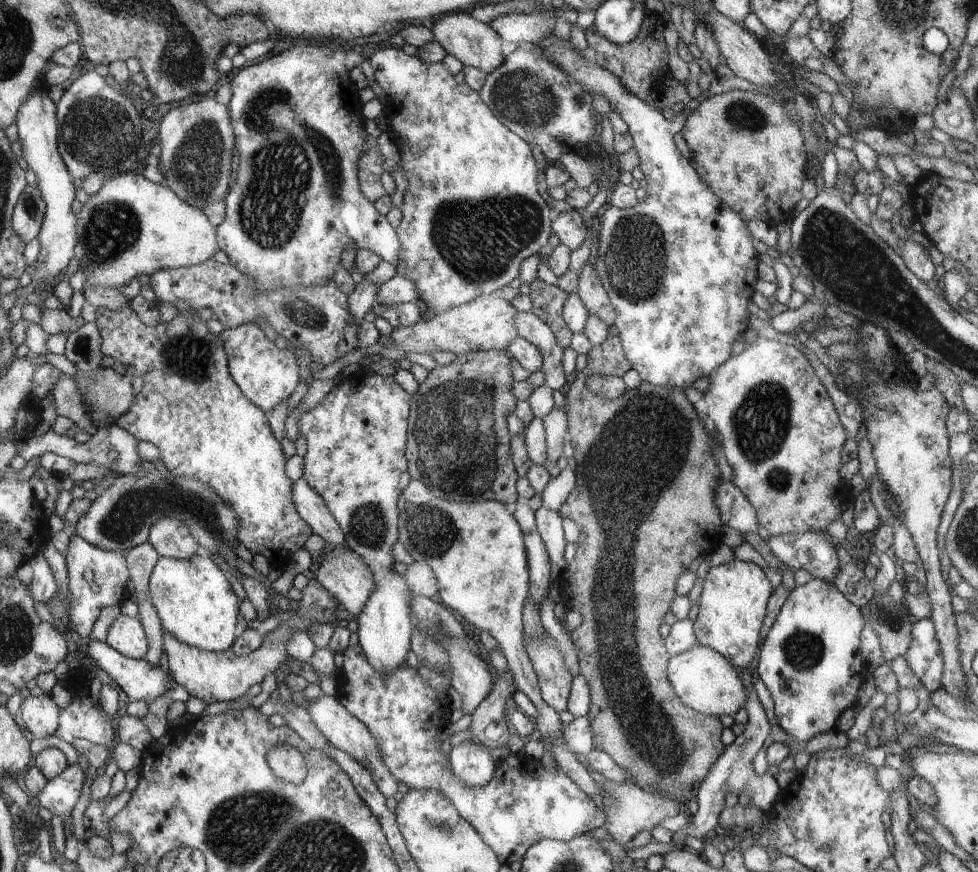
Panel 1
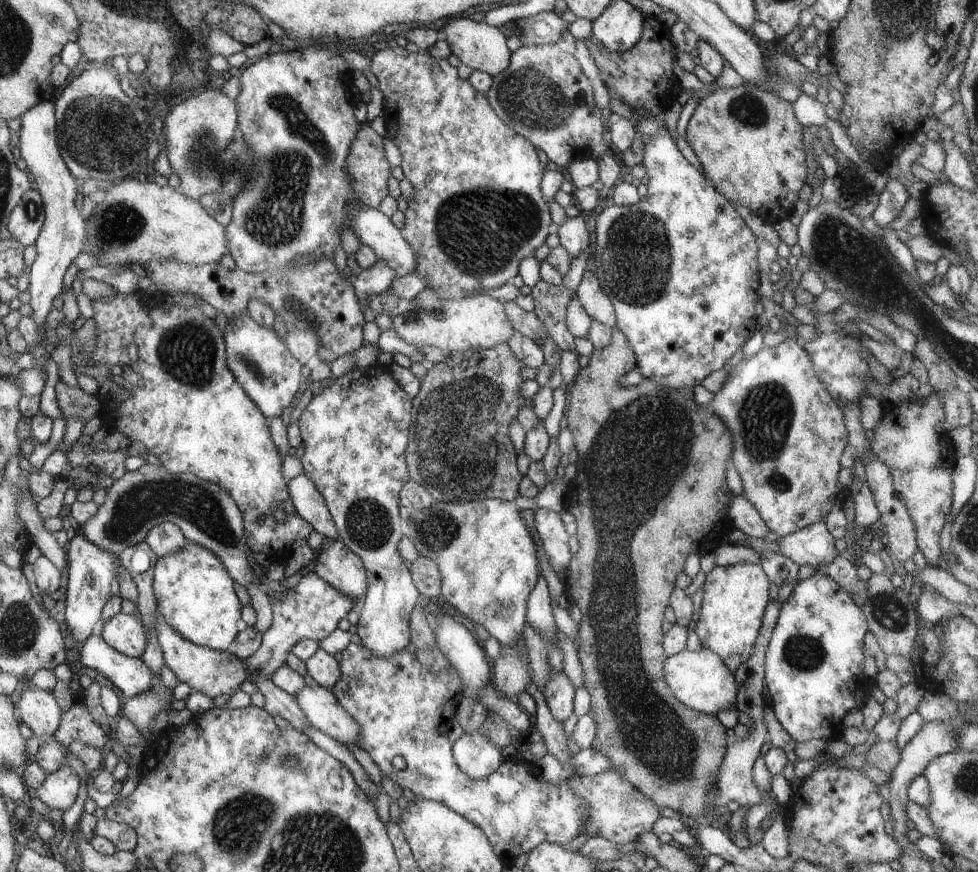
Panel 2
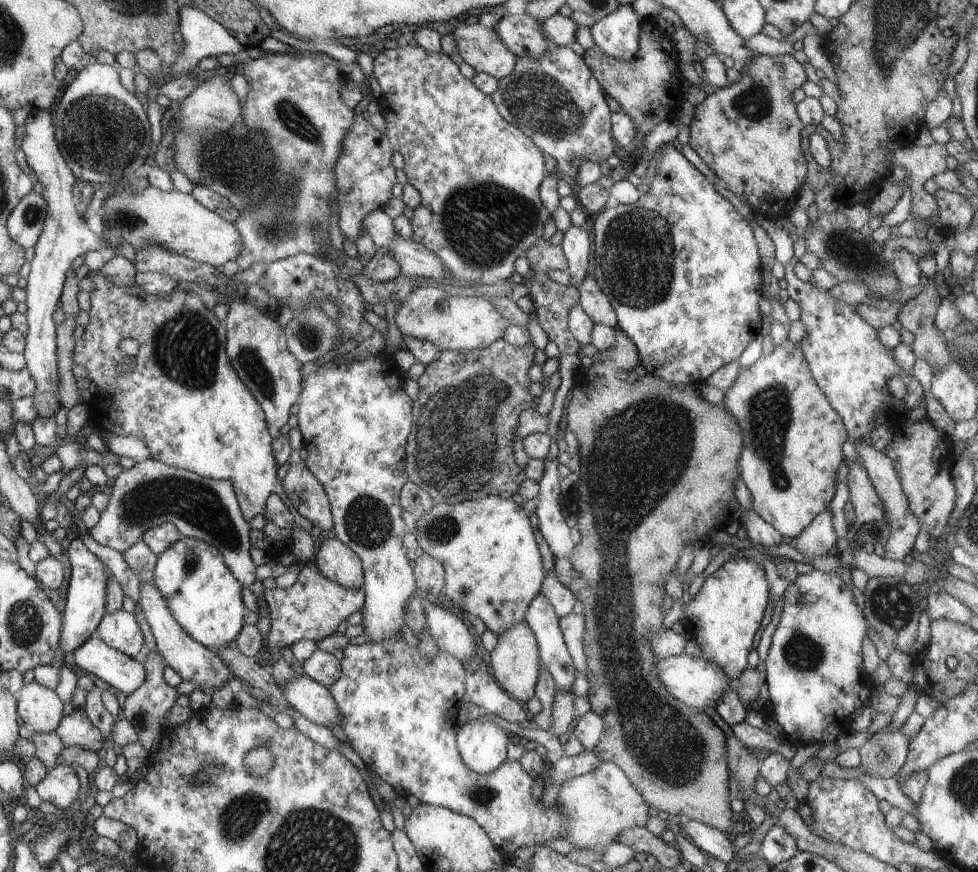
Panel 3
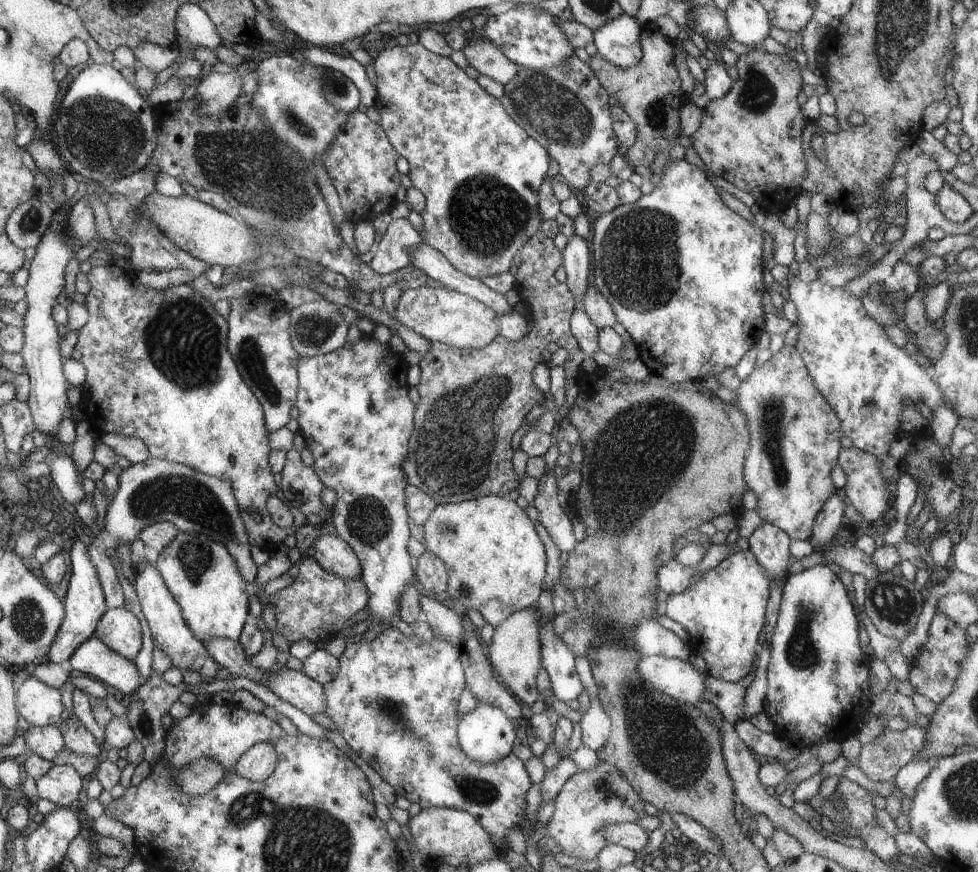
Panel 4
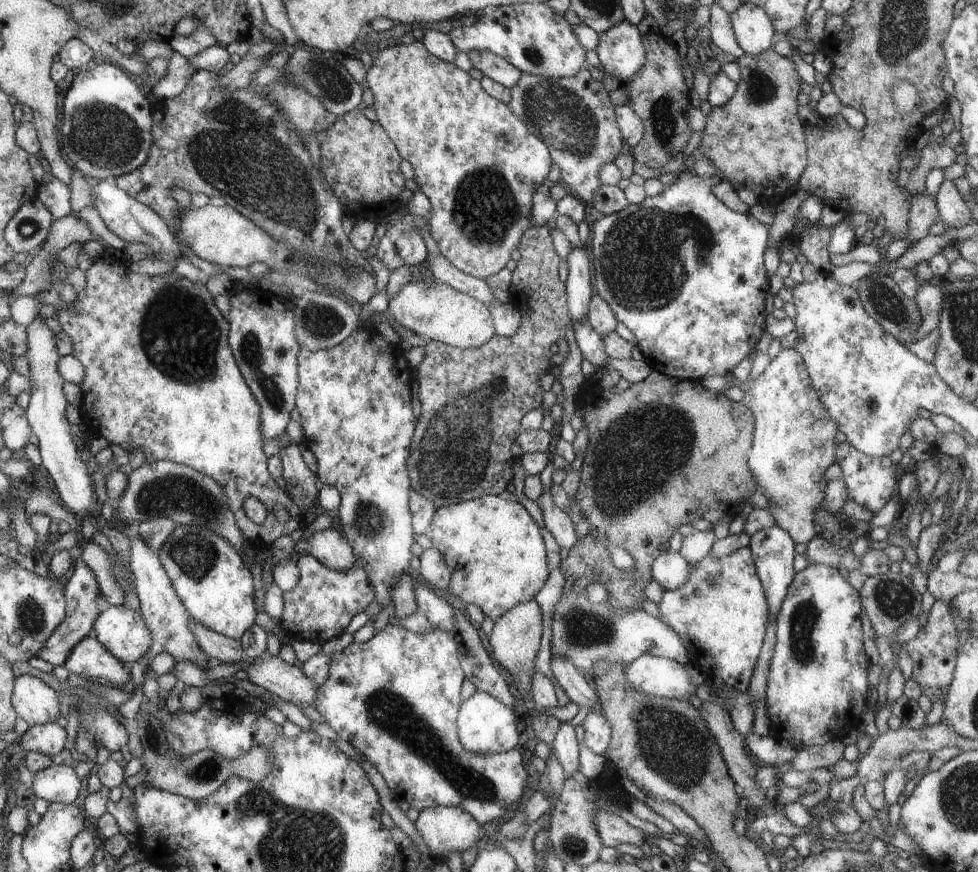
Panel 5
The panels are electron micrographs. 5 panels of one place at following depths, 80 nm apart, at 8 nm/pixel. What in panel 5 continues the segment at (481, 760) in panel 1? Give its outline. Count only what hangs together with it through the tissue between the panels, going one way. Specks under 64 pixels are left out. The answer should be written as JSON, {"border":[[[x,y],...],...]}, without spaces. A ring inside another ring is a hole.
{"border":[[[482,691],[476,693],[463,704],[459,714],[459,741],[471,753],[505,753],[518,746],[519,734],[516,729],[516,712],[503,705],[493,696]]]}

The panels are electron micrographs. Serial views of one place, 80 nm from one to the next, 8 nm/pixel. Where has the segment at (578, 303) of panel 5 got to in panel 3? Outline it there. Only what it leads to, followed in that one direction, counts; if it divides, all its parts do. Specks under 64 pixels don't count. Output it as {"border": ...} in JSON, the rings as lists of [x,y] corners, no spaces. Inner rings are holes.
{"border":[[[570,226],[564,232],[561,248],[568,262],[567,271],[570,272],[570,278],[574,287],[580,286],[584,278],[588,276],[587,269],[590,262],[590,234],[585,227]]]}

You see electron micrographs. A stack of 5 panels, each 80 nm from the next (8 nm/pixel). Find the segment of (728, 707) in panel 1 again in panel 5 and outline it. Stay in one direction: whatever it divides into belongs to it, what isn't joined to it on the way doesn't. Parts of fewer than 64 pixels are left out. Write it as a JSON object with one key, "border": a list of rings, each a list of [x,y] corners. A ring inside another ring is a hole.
{"border":[[[642,655],[627,666],[628,682],[647,695],[688,701],[696,695],[698,675],[666,657]]]}

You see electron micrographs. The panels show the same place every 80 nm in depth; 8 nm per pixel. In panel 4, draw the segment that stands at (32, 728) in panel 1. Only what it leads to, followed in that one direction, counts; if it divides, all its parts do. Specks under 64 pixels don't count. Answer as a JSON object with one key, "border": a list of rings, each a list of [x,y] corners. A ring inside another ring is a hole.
{"border":[[[27,678],[18,689],[18,708],[22,717],[31,727],[46,727],[62,720],[62,700],[60,689],[46,683]]]}

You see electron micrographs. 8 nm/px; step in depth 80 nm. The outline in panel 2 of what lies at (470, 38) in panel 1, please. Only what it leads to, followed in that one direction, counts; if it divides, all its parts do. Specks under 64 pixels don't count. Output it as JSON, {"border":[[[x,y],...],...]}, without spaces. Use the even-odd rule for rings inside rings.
{"border":[[[452,18],[441,30],[442,40],[450,44],[462,64],[473,71],[482,71],[491,77],[500,74],[510,64],[512,52],[506,45],[507,36],[498,28],[485,22],[479,23],[470,18]]]}

